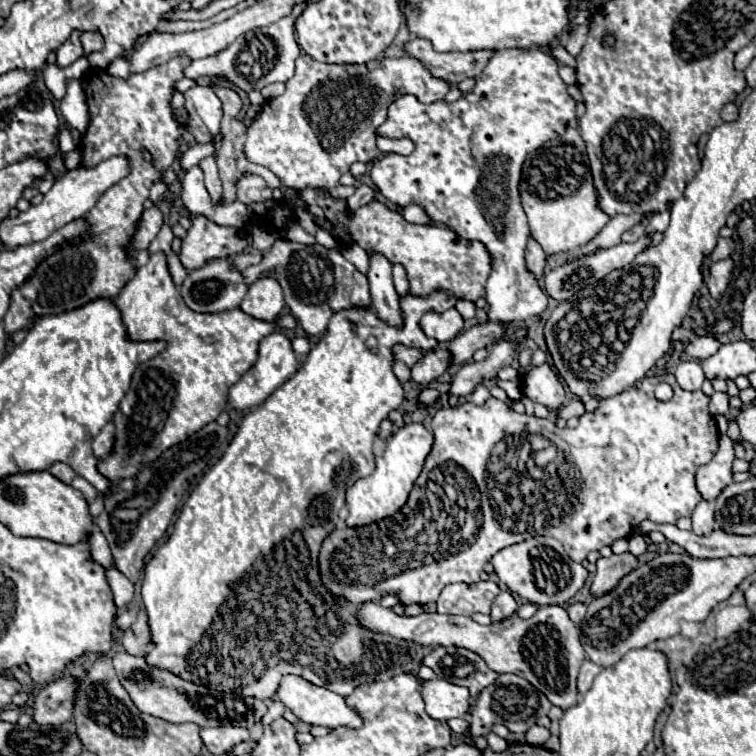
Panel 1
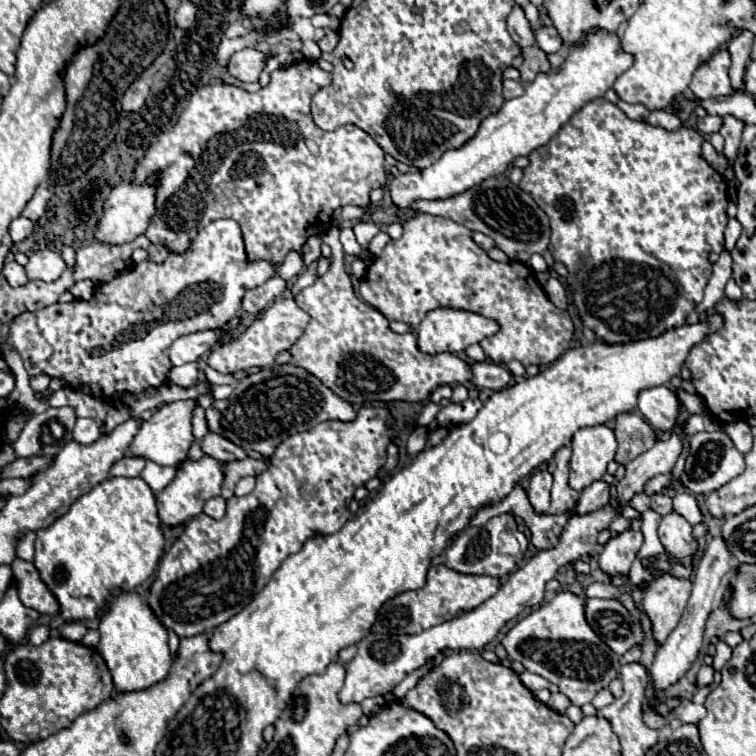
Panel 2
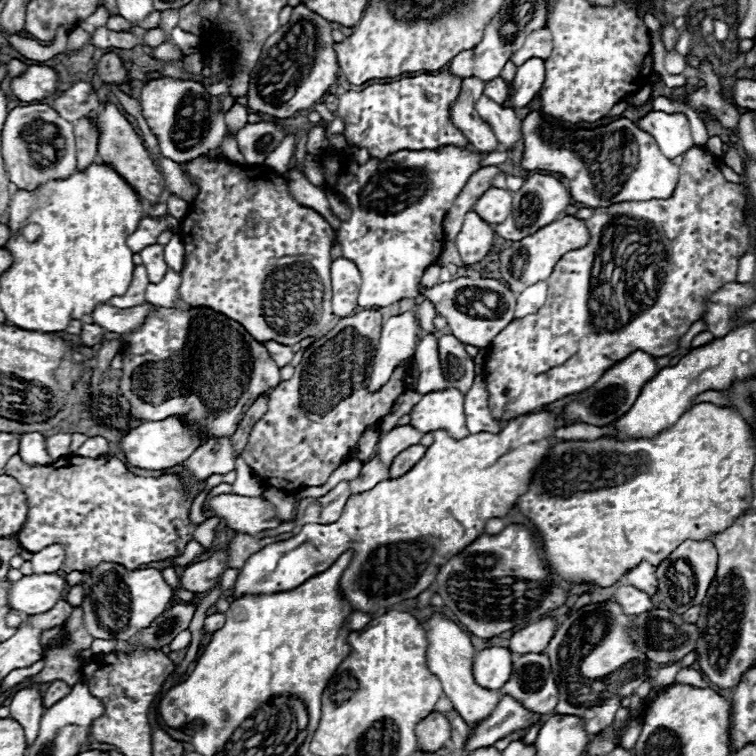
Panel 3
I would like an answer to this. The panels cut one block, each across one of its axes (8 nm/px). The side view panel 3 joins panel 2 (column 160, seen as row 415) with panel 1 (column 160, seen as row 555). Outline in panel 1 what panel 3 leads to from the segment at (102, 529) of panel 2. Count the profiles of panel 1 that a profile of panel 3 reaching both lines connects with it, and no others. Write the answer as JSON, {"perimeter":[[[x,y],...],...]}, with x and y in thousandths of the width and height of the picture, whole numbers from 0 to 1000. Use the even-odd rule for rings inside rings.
{"perimeter":[[[214,333],[201,336],[198,344],[180,357],[180,365],[161,381],[161,386],[159,386],[159,392],[153,394],[151,402],[161,415],[167,442],[175,452],[217,450],[220,463],[212,471],[206,471],[206,474],[201,474],[201,476],[196,476],[196,479],[190,479],[180,487],[180,492],[175,497],[175,511],[172,511],[169,521],[164,524],[164,529],[159,532],[156,548],[151,550],[151,563],[153,563],[151,590],[148,590],[146,601],[138,608],[130,608],[130,624],[140,635],[146,635],[146,646],[119,667],[119,677],[122,677],[124,685],[138,675],[140,659],[153,651],[153,643],[156,643],[159,635],[183,630],[185,619],[196,616],[196,614],[201,614],[201,608],[212,606],[212,601],[217,595],[243,585],[251,574],[257,574],[265,566],[270,566],[272,561],[283,558],[291,550],[291,545],[296,545],[299,537],[302,537],[302,516],[339,479],[341,452],[349,444],[365,439],[368,434],[389,434],[389,429],[392,429],[392,423],[384,415],[373,418],[370,429],[362,429],[362,426],[339,423],[339,421],[323,415],[317,407],[310,407],[304,413],[291,413],[291,415],[254,413],[243,402],[235,381],[230,378],[228,368],[222,362],[220,341],[217,341]]]}

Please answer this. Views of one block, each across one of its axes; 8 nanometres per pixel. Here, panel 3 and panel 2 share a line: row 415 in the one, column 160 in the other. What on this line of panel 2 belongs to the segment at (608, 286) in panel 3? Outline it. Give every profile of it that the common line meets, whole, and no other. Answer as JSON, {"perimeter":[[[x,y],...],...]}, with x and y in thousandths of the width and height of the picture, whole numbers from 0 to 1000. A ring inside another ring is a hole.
{"perimeter":[[[267,603],[259,611],[246,608],[241,616],[235,616],[233,635],[228,635],[214,651],[206,653],[212,690],[217,696],[243,696],[243,693],[249,693],[249,688],[259,685],[267,677],[272,661],[278,661],[283,656],[291,656],[294,635],[296,635],[294,611],[288,611],[278,603]]]}

